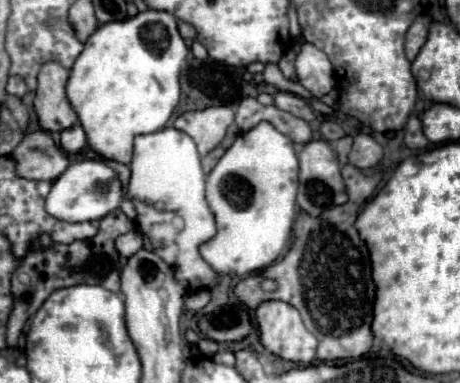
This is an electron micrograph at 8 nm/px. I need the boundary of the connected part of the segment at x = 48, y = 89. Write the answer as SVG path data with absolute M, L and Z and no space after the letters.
M45 62L39 72L39 86L35 94L35 112L39 124L47 132L63 132L77 122L77 114L65 94L69 70L59 62Z

